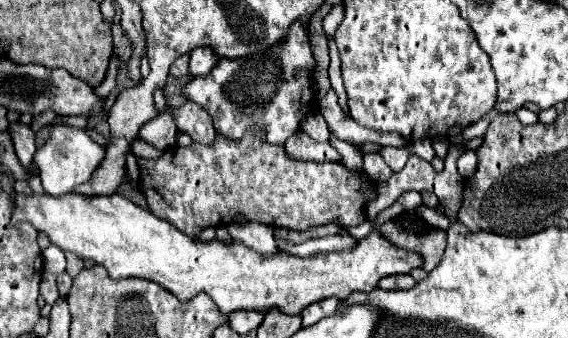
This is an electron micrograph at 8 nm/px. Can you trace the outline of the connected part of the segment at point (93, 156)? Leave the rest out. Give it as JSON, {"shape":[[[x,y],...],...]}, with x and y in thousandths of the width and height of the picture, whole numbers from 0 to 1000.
{"shape":[[[97,367],[93,391],[83,414],[83,426],[62,450],[62,479],[69,491],[69,521],[76,538],[76,556],[83,574],[90,580],[107,580],[125,568],[132,550],[153,538],[164,509],[174,497],[174,485],[185,467],[185,438],[178,438],[174,426],[167,426],[150,385],[143,379],[129,379],[129,373],[111,373],[111,367]]]}

